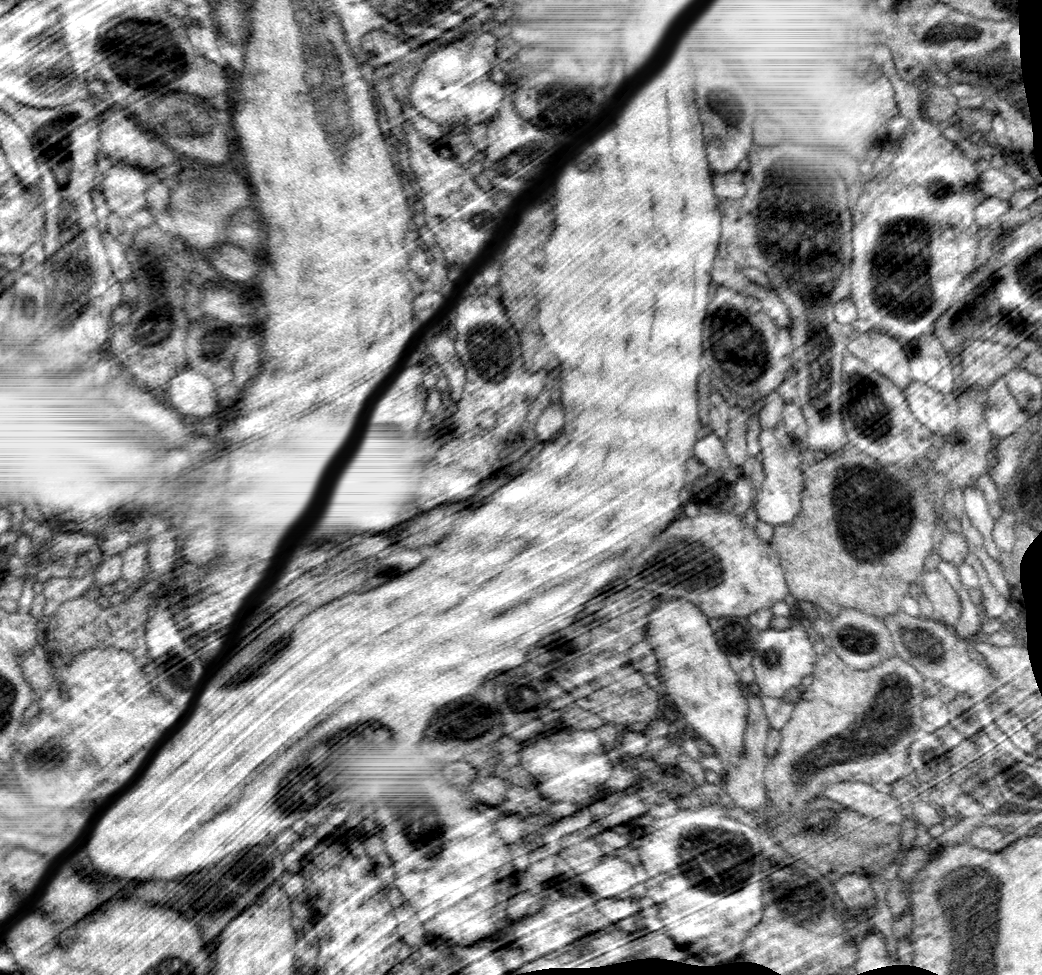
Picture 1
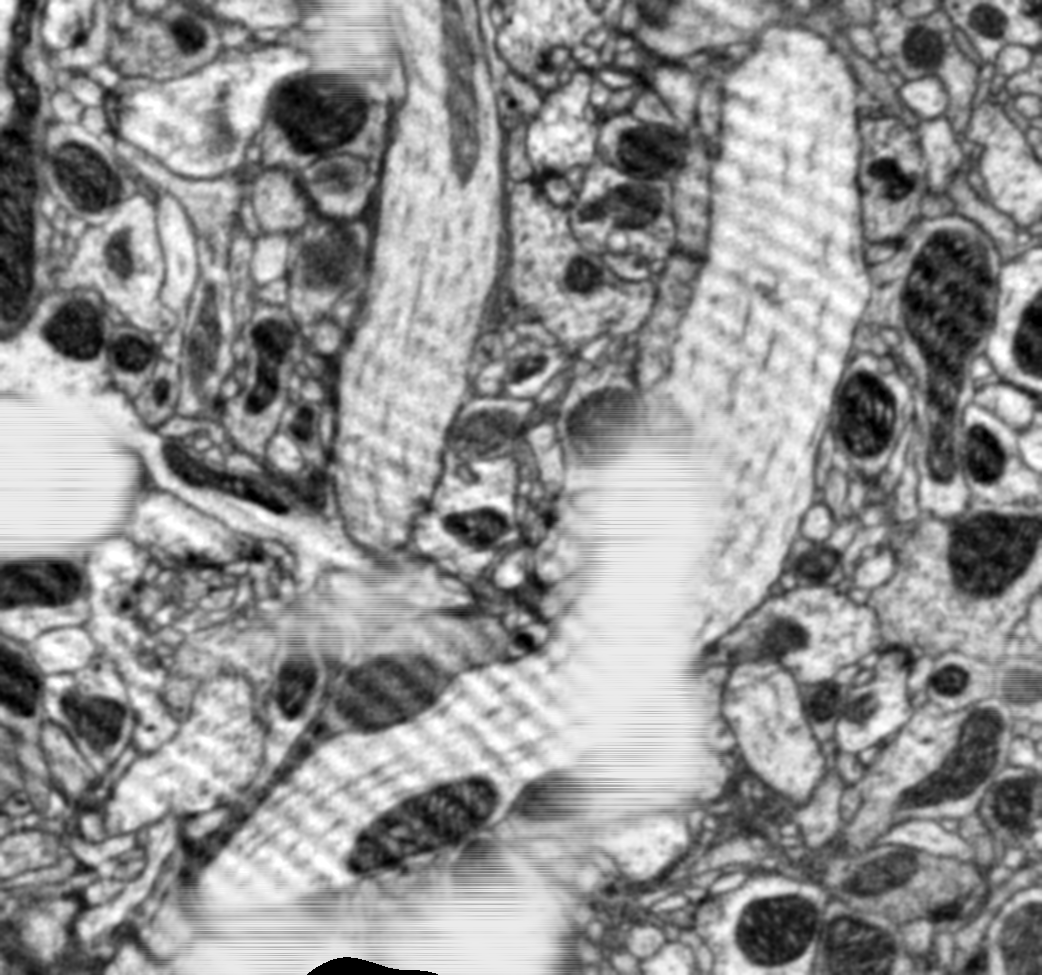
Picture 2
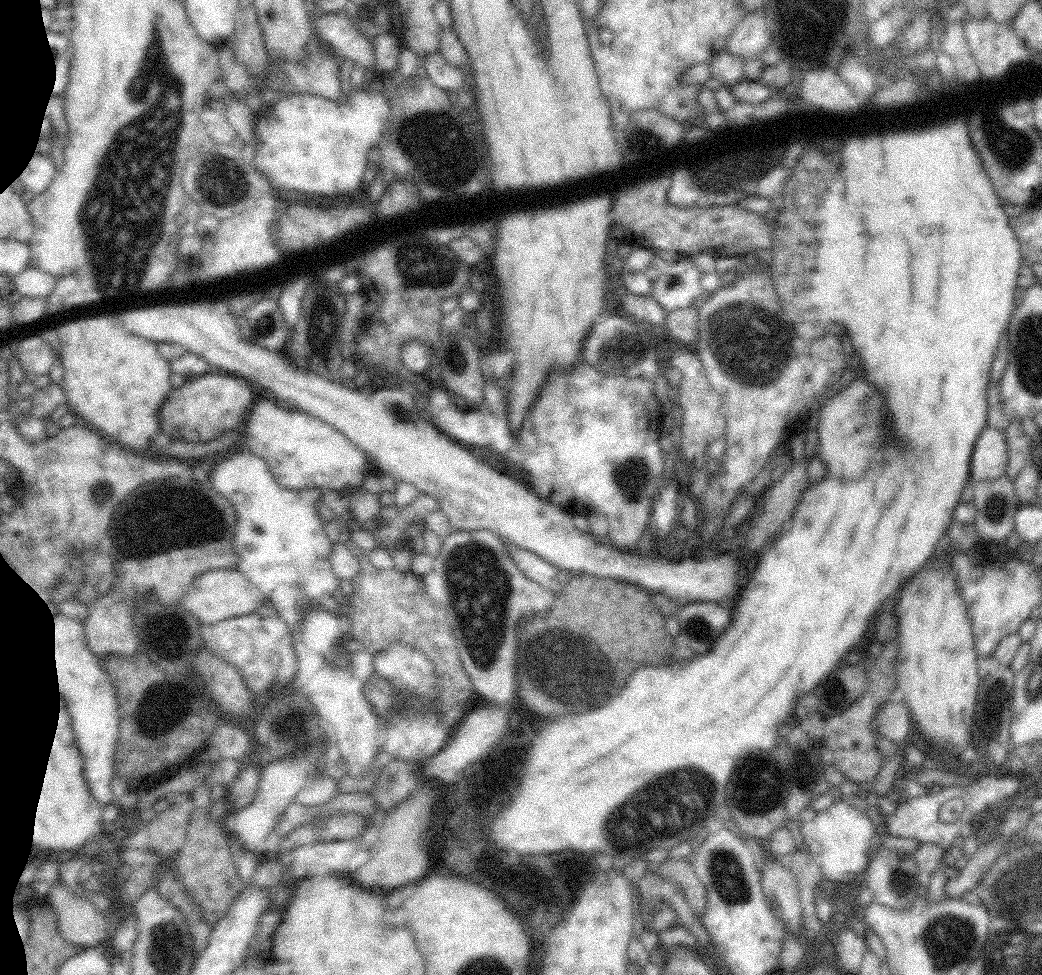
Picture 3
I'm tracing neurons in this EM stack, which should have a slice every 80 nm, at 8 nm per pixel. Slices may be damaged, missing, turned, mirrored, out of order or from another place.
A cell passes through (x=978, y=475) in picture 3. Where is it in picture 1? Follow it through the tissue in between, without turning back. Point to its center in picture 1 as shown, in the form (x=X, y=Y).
(x=712, y=452)

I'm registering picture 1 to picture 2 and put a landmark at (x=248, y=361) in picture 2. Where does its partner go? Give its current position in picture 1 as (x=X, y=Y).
(x=134, y=284)

